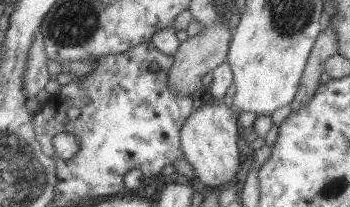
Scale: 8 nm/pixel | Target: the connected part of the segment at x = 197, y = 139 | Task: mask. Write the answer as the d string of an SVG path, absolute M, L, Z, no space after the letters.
M204 96L199 109L182 126L183 155L187 155L192 165L195 181L203 182L207 188L224 189L233 183L237 171L241 169L241 152L237 142L244 132L239 127L239 116L233 108L222 100L211 104L206 101L207 96Z

